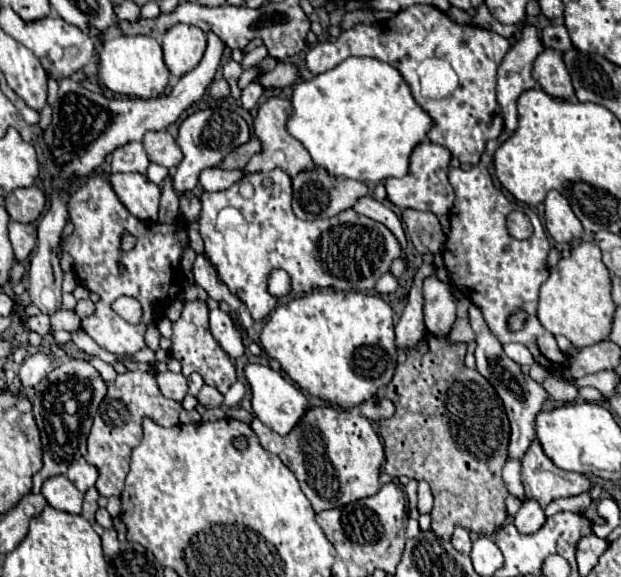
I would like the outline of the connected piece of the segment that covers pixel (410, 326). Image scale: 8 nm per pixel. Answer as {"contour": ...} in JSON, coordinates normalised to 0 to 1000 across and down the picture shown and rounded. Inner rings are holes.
{"contour":[[[681,458],[668,471],[668,487],[659,504],[659,525],[655,525],[643,560],[636,563],[636,598],[643,608],[668,601],[681,588],[681,577],[688,577],[684,556],[681,556],[680,492],[681,484],[688,477],[696,477],[697,470],[704,466],[700,458]]]}

